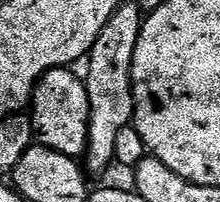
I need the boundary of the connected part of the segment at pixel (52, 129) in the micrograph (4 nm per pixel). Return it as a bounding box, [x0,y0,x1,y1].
[32,68,90,159]

